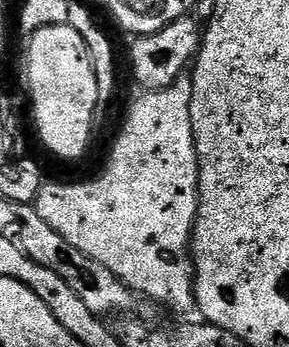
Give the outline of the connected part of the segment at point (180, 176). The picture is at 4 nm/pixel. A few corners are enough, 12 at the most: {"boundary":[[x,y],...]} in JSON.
{"boundary":[[191,78],[141,94],[108,168],[38,217],[180,317],[197,310]]}

